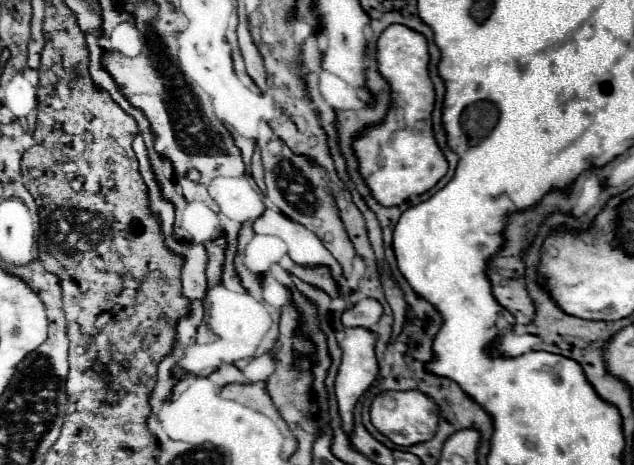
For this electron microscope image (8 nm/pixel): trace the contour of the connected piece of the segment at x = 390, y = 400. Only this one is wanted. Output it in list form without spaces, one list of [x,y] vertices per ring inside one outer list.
[[[410,390],[410,392],[380,392],[372,400],[370,420],[372,420],[374,428],[380,434],[384,434],[390,442],[394,442],[400,448],[408,448],[408,446],[426,442],[426,440],[430,440],[436,434],[438,410],[436,410],[436,404],[426,394],[420,394],[418,390]]]

